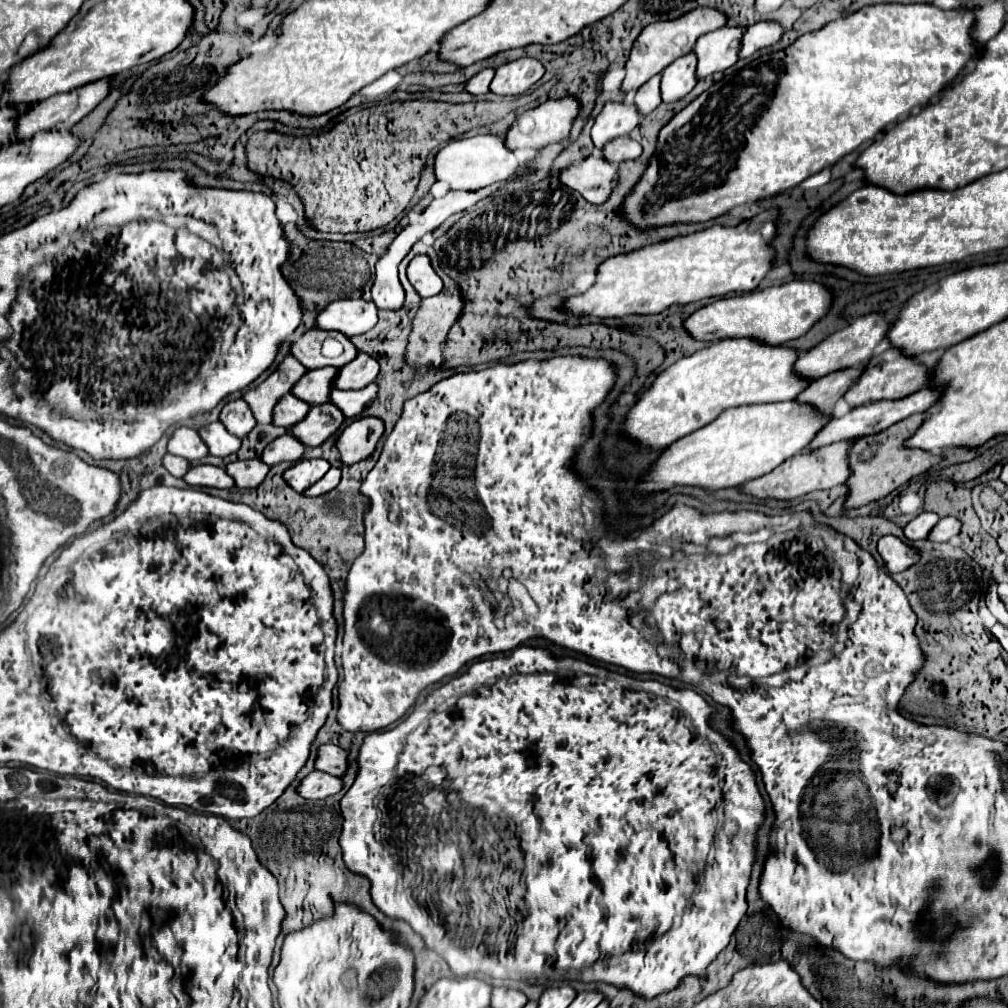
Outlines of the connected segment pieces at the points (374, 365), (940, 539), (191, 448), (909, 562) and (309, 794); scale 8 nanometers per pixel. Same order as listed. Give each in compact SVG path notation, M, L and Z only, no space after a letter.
M360 353L356 361L340 369L334 381L334 387L336 389L362 389L364 385L370 385L378 373L380 373L380 363L372 355Z
M944 517L930 531L928 539L936 541L936 543L944 543L944 541L950 541L950 539L954 539L958 535L960 535L960 521L956 521L956 517Z
M180 427L174 431L174 435L168 441L168 453L184 457L188 461L196 461L208 455L208 447L204 447L204 441L200 441L196 429Z
M886 535L878 541L878 553L882 555L890 573L900 573L916 563L916 549L902 543L894 535Z
M312 771L298 787L298 793L306 799L324 799L324 797L330 797L330 795L336 795L338 791L342 791L344 787L344 781L334 777L334 775L328 775L328 773L322 773L322 771Z

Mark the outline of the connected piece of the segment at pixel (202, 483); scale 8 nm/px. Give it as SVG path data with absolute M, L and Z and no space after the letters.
M198 465L192 467L186 475L184 481L188 485L198 485L198 487L216 487L216 489L230 489L234 487L234 479L222 469L214 465Z

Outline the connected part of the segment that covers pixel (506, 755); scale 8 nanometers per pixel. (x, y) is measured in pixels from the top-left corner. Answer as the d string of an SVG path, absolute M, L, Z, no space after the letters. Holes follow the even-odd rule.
M518 647L510 657L498 657L498 659L488 659L488 661L478 661L474 663L464 675L458 675L454 677L450 683L446 683L444 687L432 691L424 705L416 705L416 709L394 729L390 731L380 731L380 733L370 733L366 739L364 739L364 745L360 749L360 755L358 755L358 775L356 775L356 781L354 785L348 789L348 793L342 797L340 801L340 807L342 807L342 817L344 817L344 823L342 823L342 835L340 835L340 847L342 847L342 855L344 855L344 861L348 865L350 871L354 873L360 873L360 875L366 875L372 883L372 899L374 903L378 905L380 911L384 911L388 917L398 917L398 919L406 919L412 929L416 933L420 933L426 941L426 945L434 951L438 951L450 965L450 969L462 977L462 975L468 975L468 973L484 973L484 975L490 975L490 977L500 977L500 979L532 979L536 983L546 983L546 981L556 981L556 973L562 977L562 979L582 979L582 981L608 981L608 983L614 983L614 985L624 985L624 987L634 987L634 993L636 995L642 995L642 997L658 997L662 993L668 993L672 991L674 987L678 987L680 979L686 977L686 975L692 975L696 973L698 977L704 977L706 975L706 968L712 962L712 959L728 945L730 941L730 935L736 931L740 919L744 917L748 905L746 905L746 887L748 887L748 879L750 879L750 867L752 867L752 861L754 861L754 848L756 843L756 835L758 831L758 825L762 821L762 811L764 811L764 801L758 793L758 787L756 787L756 779L754 779L754 771L750 769L748 763L744 763L736 749L732 749L732 745L720 735L716 733L714 729L710 729L708 725L708 715L712 713L710 705L704 701L702 695L698 695L696 691L692 689L674 689L670 685L664 685L664 683L658 683L658 681L640 681L640 679L632 679L628 675L620 675L620 673L614 673L614 671L608 671L604 667L596 667L596 665L590 665L586 661L578 661L578 659L554 659L550 657L548 651L544 649L530 649L530 647ZM720 749L720 773L724 773L724 801L720 801L720 775L718 775L718 765L716 765L716 759L718 759L718 751ZM378 809L382 813L382 825L380 829L376 831L374 835L374 823L376 823L376 817L378 817ZM714 831L716 831L716 857L714 857L714 863L712 865L706 865L706 855L710 851L710 845L714 843ZM448 865L476 865L476 873L452 873L452 869Z

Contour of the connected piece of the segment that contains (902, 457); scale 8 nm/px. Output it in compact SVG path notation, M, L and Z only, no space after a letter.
M918 413L918 415L906 417L898 425L892 425L892 427L888 427L888 429L876 433L876 435L860 437L856 441L854 449L850 451L852 475L846 481L848 487L850 487L846 507L860 507L860 505L866 505L870 501L882 499L888 493L892 493L894 489L906 485L912 477L918 477L918 475L926 473L930 467L938 465L944 459L940 453L918 451L918 449L912 449L912 447L904 445L904 441L908 437L912 437L916 433L916 429L924 423L924 417L928 417L928 413Z

